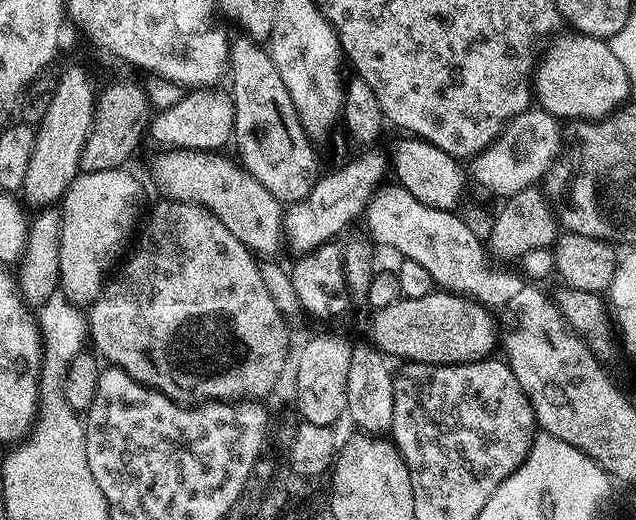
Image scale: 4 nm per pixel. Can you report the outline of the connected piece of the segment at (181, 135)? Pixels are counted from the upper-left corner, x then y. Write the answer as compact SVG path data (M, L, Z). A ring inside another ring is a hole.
M194 88L183 93L182 99L167 110L153 115L148 126L149 137L163 142L166 148L180 150L216 150L230 146L234 137L234 99L222 88Z

